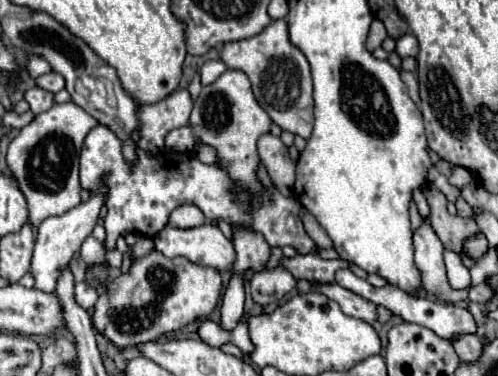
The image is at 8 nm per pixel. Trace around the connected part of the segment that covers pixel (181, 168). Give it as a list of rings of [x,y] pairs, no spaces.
[[[96,125],[86,135],[80,153],[80,185],[88,191],[94,191],[104,181],[110,183],[110,197],[106,201],[108,215],[104,219],[108,233],[106,247],[114,247],[116,239],[126,231],[138,231],[144,237],[154,237],[164,229],[174,207],[182,203],[194,203],[204,211],[210,223],[224,219],[228,223],[252,227],[264,235],[270,247],[292,245],[298,253],[310,253],[316,249],[300,223],[300,203],[296,199],[284,197],[278,189],[272,189],[272,193],[264,191],[260,199],[252,199],[250,203],[236,203],[230,189],[232,181],[220,167],[204,165],[196,155],[188,153],[166,151],[164,157],[152,157],[138,149],[138,165],[130,167],[122,157],[122,141],[108,127]]]

